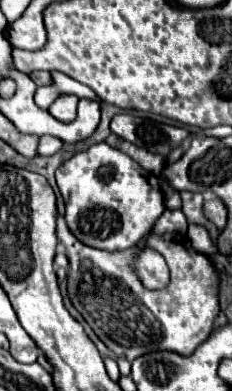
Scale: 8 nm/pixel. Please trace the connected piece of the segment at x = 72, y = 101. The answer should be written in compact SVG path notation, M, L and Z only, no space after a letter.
M61 95L50 105L50 113L56 119L68 122L72 121L77 116L78 97L75 95Z

